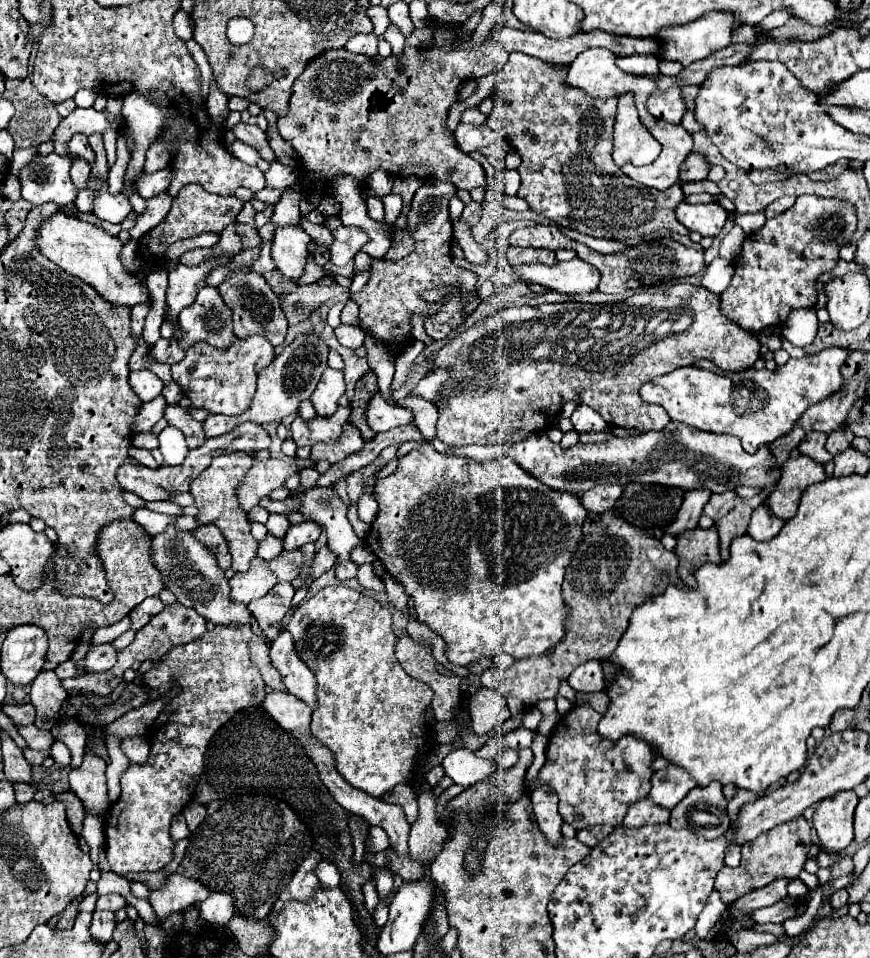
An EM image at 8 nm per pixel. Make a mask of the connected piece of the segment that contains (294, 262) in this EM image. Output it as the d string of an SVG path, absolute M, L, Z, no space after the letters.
M285 226L275 230L271 256L277 268L281 270L281 274L295 284L305 270L307 256L309 256L309 250L307 250L309 242L311 238L301 226Z

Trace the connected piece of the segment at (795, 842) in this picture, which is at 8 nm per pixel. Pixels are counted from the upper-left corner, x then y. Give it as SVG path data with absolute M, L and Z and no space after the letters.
M803 816L789 820L785 824L779 824L779 826L771 828L769 832L761 834L759 838L755 838L753 842L745 844L741 864L737 868L721 868L715 878L715 888L721 892L723 904L731 906L737 898L745 896L751 890L771 884L777 876L797 878L799 872L803 870L805 854L807 854L809 846L811 846L811 830Z

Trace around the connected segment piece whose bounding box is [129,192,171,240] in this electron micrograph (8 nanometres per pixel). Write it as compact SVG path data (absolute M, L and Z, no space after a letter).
M167 192L155 196L155 198L149 198L147 200L147 210L137 218L135 228L129 230L133 240L139 240L147 230L151 230L157 224L161 224L161 220L167 218L169 210L171 210L171 196Z

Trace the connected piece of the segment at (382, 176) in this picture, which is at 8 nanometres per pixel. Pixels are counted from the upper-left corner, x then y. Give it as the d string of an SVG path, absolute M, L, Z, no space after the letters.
M375 170L373 174L369 174L369 178L367 178L365 184L367 184L371 190L375 190L379 198L383 198L383 196L387 196L387 194L391 192L393 176L387 174L385 170Z

